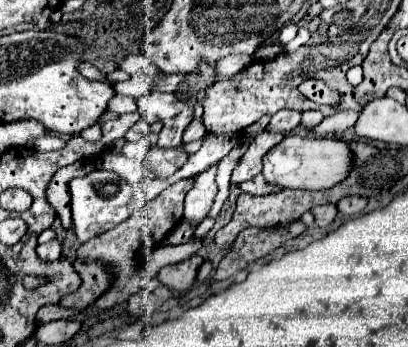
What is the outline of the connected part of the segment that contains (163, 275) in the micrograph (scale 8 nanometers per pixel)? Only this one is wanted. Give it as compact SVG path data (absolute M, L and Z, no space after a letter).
M193 255L191 259L185 259L181 263L173 263L169 267L163 267L157 277L171 291L185 293L185 291L191 289L193 281L195 281L195 275L197 275L197 269L199 269L201 263L203 263L203 257L201 255Z

